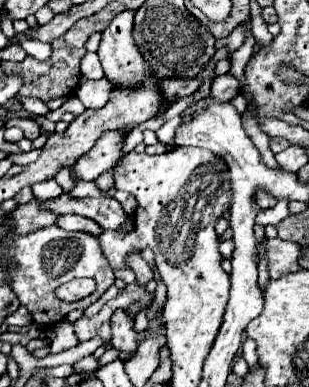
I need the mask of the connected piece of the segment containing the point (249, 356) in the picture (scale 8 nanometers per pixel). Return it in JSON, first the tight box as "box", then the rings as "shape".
{"box":[243,337,258,369],"shape":[[[247,337],[243,343],[243,358],[252,369],[254,369],[258,365],[256,342],[249,337]]]}

